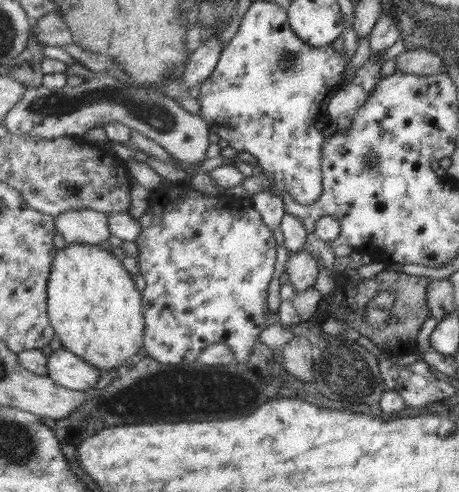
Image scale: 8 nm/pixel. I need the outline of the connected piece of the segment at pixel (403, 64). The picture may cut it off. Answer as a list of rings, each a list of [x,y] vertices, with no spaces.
[[[411,49],[394,56],[395,72],[421,76],[443,72],[441,57],[427,49]]]

